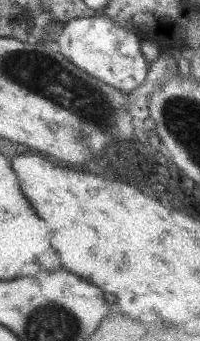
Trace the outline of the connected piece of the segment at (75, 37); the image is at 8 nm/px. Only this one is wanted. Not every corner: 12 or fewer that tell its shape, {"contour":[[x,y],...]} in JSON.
{"contour":[[108,17],[70,19],[58,52],[120,92],[143,83],[132,30]]}

